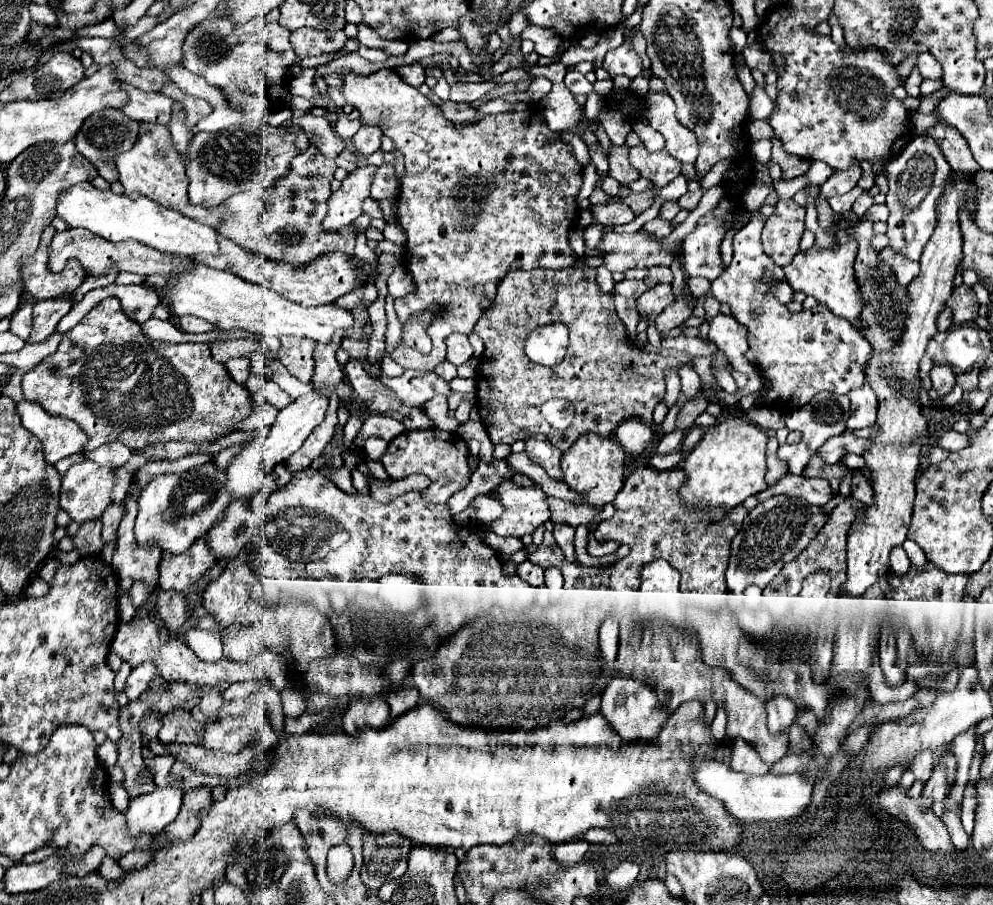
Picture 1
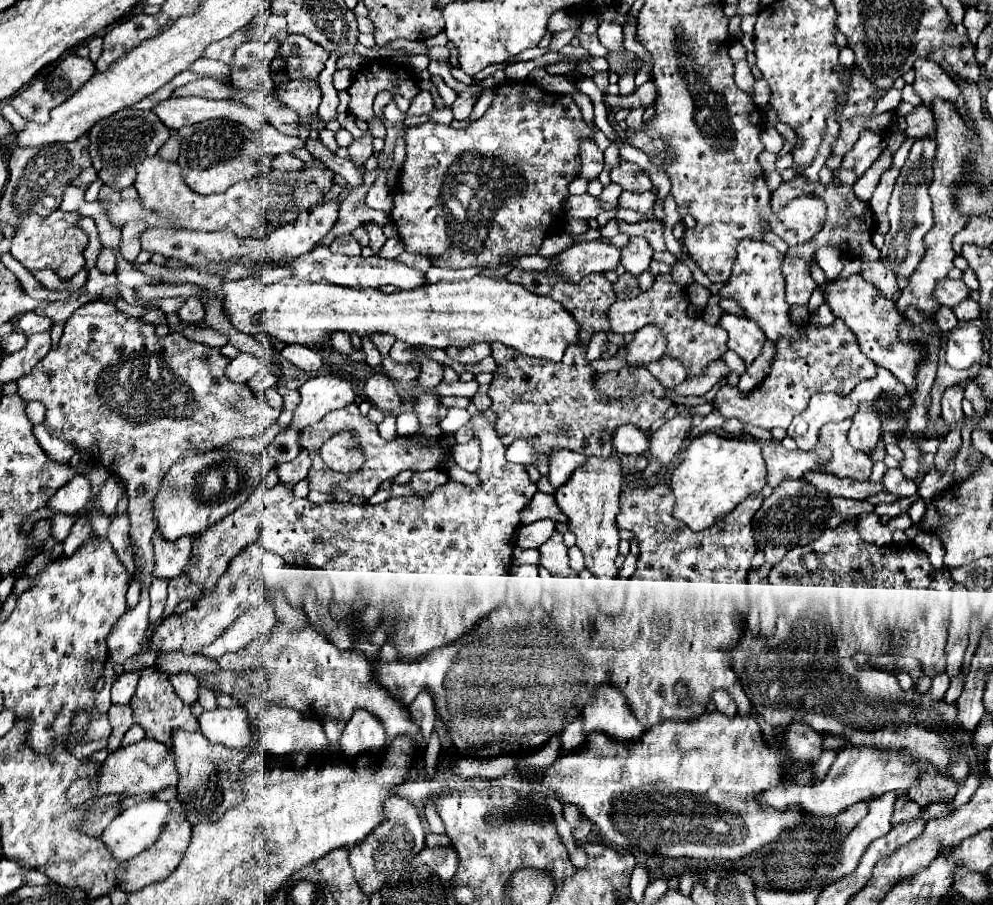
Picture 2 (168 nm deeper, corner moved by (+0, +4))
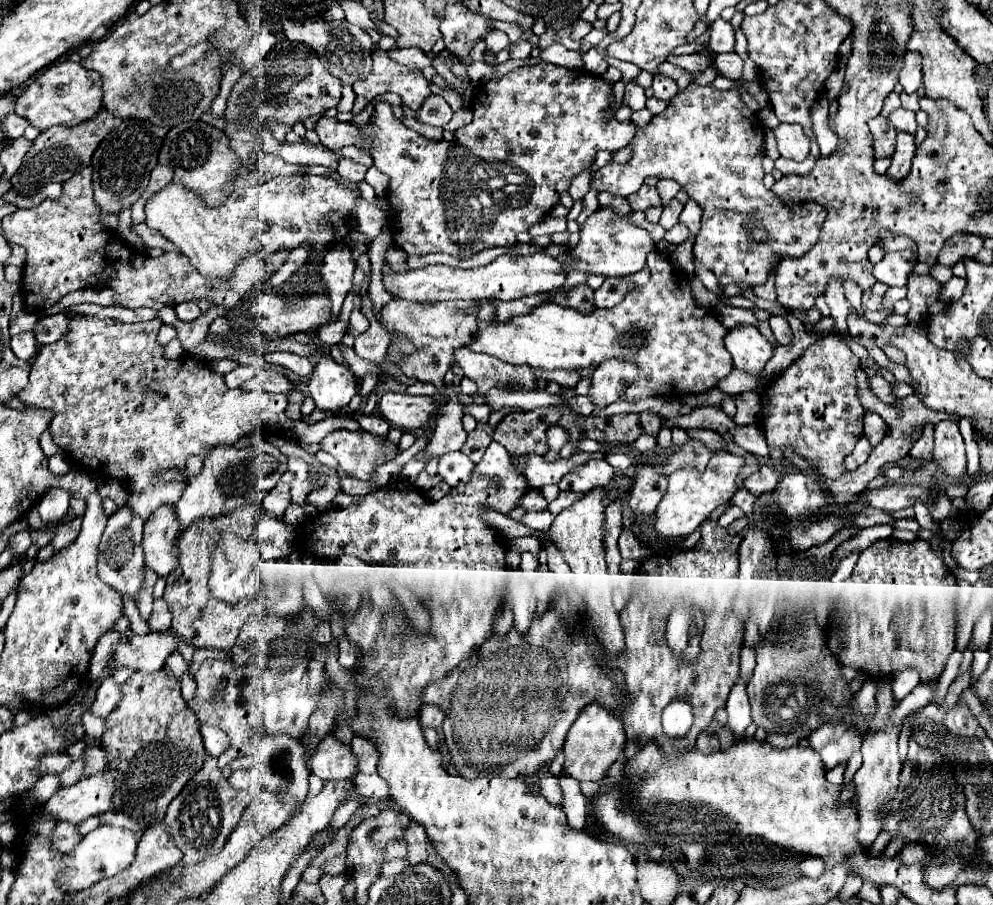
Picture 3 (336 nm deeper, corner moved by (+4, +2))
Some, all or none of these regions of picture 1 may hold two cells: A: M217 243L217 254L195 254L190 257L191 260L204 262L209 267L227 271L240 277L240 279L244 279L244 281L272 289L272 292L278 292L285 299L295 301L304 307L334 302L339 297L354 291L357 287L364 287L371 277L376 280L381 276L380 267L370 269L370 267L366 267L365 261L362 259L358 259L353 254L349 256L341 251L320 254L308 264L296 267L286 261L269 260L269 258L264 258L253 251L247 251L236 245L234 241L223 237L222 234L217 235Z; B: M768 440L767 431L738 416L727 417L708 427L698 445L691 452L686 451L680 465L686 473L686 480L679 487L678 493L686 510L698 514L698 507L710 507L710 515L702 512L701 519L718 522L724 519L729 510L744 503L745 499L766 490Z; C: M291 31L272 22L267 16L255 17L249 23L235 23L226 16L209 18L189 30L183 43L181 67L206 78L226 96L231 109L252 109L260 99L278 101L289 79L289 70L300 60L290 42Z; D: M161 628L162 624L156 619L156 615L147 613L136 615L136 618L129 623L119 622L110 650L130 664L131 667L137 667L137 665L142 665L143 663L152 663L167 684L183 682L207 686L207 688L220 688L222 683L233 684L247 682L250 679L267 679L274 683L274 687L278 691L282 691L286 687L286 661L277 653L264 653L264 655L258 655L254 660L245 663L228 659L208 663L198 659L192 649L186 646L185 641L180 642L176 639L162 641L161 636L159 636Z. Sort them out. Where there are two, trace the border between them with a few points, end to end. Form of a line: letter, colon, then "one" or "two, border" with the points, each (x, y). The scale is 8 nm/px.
A: one
B: one
C: one
D: one

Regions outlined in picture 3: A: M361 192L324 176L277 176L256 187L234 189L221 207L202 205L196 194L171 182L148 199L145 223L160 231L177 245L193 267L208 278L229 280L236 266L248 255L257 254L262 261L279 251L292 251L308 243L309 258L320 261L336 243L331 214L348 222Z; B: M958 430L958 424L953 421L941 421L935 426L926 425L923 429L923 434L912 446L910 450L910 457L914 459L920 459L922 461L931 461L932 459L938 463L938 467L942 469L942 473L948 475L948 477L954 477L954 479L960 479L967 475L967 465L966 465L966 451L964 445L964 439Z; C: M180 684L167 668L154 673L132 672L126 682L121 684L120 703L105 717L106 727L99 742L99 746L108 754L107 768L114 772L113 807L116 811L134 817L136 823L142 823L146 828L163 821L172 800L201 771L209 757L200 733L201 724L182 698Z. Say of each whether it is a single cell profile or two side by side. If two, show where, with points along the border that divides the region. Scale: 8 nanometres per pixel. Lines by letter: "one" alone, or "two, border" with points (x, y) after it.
A: one
B: two, border (934, 426), (934, 442), (933, 458)
C: one

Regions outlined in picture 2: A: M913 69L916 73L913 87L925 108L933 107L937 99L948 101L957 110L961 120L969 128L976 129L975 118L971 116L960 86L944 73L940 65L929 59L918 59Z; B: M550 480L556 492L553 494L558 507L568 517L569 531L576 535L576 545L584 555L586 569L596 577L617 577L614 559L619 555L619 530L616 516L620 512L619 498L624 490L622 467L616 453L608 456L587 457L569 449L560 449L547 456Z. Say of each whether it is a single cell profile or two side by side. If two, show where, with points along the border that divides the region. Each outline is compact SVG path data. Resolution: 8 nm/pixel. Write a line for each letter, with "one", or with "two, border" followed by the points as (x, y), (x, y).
A: one
B: two, border (587, 458), (571, 473), (556, 488)

